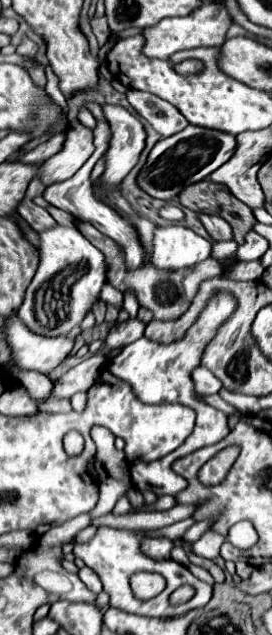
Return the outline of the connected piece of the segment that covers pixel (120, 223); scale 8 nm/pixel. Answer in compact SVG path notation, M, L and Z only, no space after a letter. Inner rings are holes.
M97 120L97 126L95 126L93 134L95 134L95 146L97 146L95 152L93 152L93 156L81 166L81 170L77 172L77 176L71 176L69 180L63 180L63 182L57 182L57 184L47 186L45 192L43 192L43 198L45 198L51 206L69 212L69 214L71 214L73 218L77 218L77 220L89 222L89 224L95 226L101 234L105 234L107 238L111 238L111 240L115 240L117 244L121 244L121 246L125 248L125 264L127 264L127 270L133 270L133 268L139 268L139 266L143 264L143 248L141 248L141 244L139 244L137 230L135 230L135 226L133 226L129 220L121 218L113 208L109 208L107 204L95 200L95 196L93 196L93 184L91 184L91 180L89 180L89 174L91 174L95 162L105 154L107 146L109 146L109 140L111 140L109 124L107 124L105 120Z

